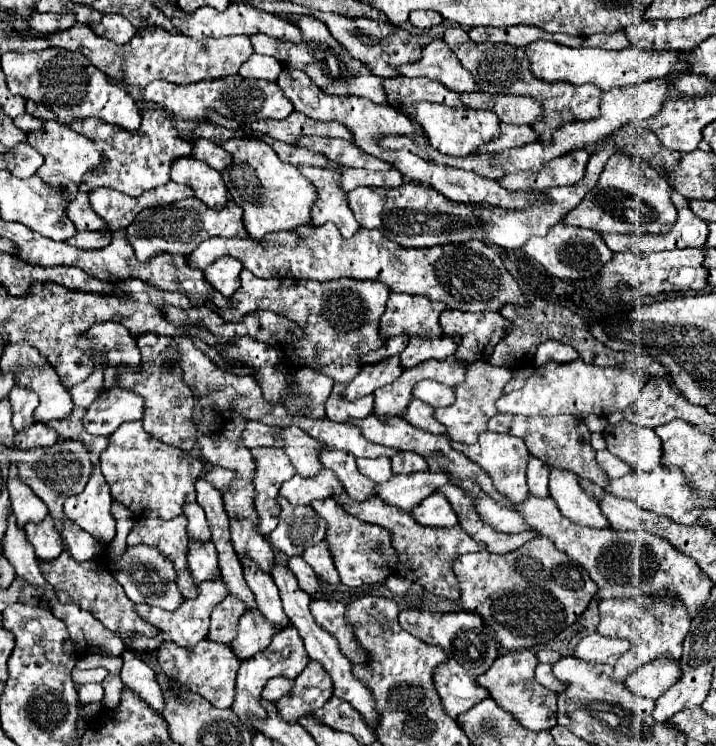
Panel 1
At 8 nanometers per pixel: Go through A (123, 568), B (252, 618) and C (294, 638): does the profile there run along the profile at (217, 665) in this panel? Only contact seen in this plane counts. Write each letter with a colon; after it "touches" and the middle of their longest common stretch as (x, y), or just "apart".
A: apart
B: touches (235, 654)
C: touches (235, 684)

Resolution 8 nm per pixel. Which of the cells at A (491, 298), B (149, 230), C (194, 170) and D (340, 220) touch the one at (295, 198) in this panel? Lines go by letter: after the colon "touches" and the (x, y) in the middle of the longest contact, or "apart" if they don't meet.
A: touches (294, 229)
B: touches (242, 216)
C: touches (227, 190)
D: touches (314, 188)

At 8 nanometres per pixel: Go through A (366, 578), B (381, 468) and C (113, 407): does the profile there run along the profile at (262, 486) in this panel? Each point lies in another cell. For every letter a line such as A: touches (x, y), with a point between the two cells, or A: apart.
A: apart
B: apart
C: apart

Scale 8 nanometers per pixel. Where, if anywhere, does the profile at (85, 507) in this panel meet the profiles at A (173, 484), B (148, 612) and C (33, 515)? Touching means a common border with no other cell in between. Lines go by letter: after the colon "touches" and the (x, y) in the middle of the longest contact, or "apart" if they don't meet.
A: touches (104, 480)
B: apart
C: apart

